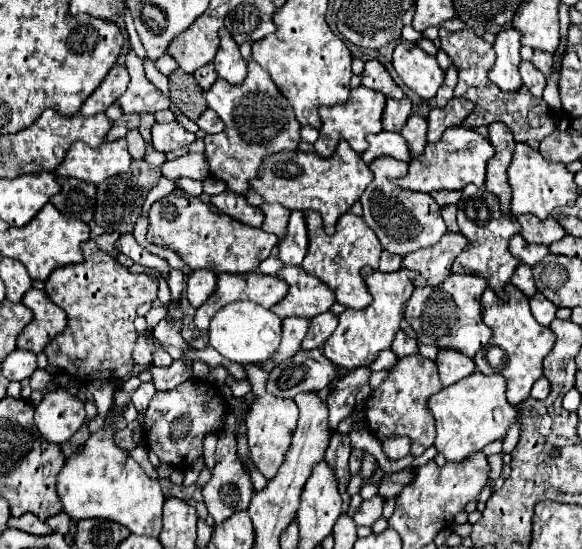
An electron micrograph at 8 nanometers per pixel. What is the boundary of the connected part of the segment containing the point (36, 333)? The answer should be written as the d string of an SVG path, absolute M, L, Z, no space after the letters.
M31 288L25 296L23 296L23 304L33 310L35 318L29 324L29 328L25 328L17 340L17 348L21 350L29 350L29 352L43 352L43 348L47 346L47 342L51 338L55 338L57 334L61 334L67 328L67 314L55 306L47 294L39 288Z

